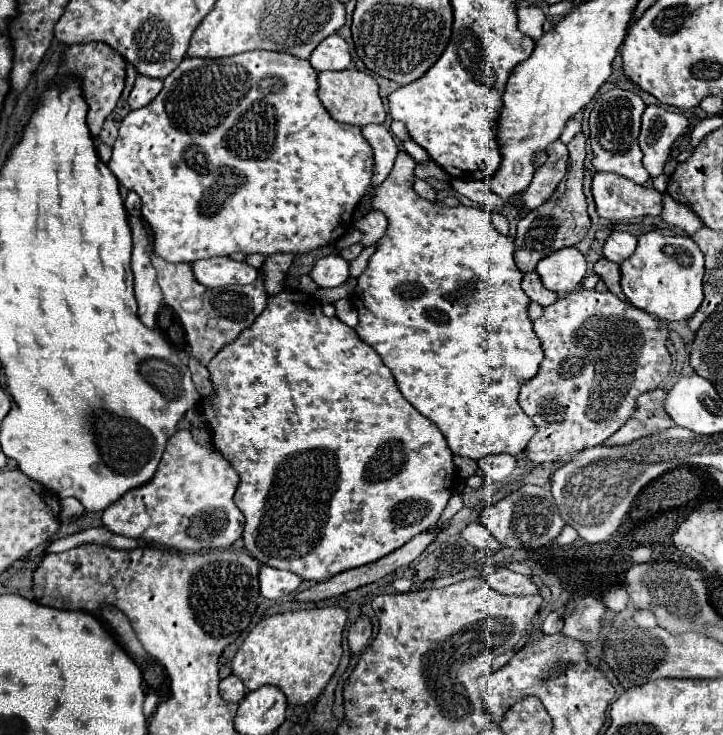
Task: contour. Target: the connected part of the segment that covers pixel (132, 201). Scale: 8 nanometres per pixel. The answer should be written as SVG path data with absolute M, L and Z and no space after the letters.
M134 191L128 192L124 205L130 216L141 215L141 199Z

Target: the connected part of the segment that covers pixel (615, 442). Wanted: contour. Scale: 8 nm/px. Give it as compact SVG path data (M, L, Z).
M654 390L648 394L642 394L638 398L638 408L634 412L634 416L620 428L616 430L606 442L604 446L620 446L620 444L630 444L638 438L644 436L652 436L658 432L668 430L670 426L674 426L672 418L668 418L668 414L664 412L664 400L666 400L668 392L666 390Z

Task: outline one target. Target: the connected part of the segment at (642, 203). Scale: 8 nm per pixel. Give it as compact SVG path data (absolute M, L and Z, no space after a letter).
M597 172L592 180L596 212L604 220L624 222L638 216L658 216L662 212L664 192L640 186L613 173Z

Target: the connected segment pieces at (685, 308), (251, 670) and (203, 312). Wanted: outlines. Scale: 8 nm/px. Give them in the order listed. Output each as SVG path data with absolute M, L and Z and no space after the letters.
M654 228L638 238L636 252L620 264L622 290L628 302L660 320L684 320L690 318L702 304L702 276L704 276L704 254L688 234L680 234L674 228Z
M338 604L266 616L250 630L232 658L232 672L244 680L246 692L274 684L284 690L288 704L306 704L320 696L338 668L346 622L348 610Z
M152 256L152 260L158 272L163 302L174 308L175 315L186 330L186 340L192 348L192 356L198 358L202 364L208 364L224 344L232 342L244 328L248 328L266 306L268 294L262 284L262 272L258 282L248 286L234 284L224 288L206 288L200 282L196 282L190 264L170 264L162 262L162 258L158 256Z

